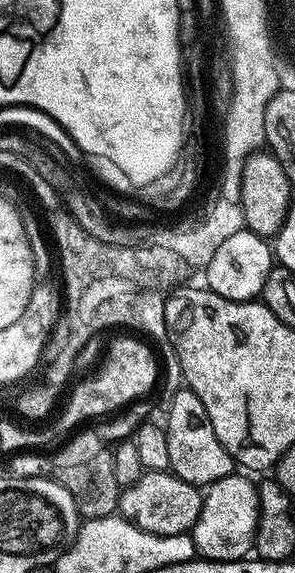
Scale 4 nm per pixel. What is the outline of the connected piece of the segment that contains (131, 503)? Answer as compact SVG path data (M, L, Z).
M149 470L137 484L122 487L118 513L134 526L157 536L177 536L191 531L201 516L203 494L200 487L181 480L170 470Z

